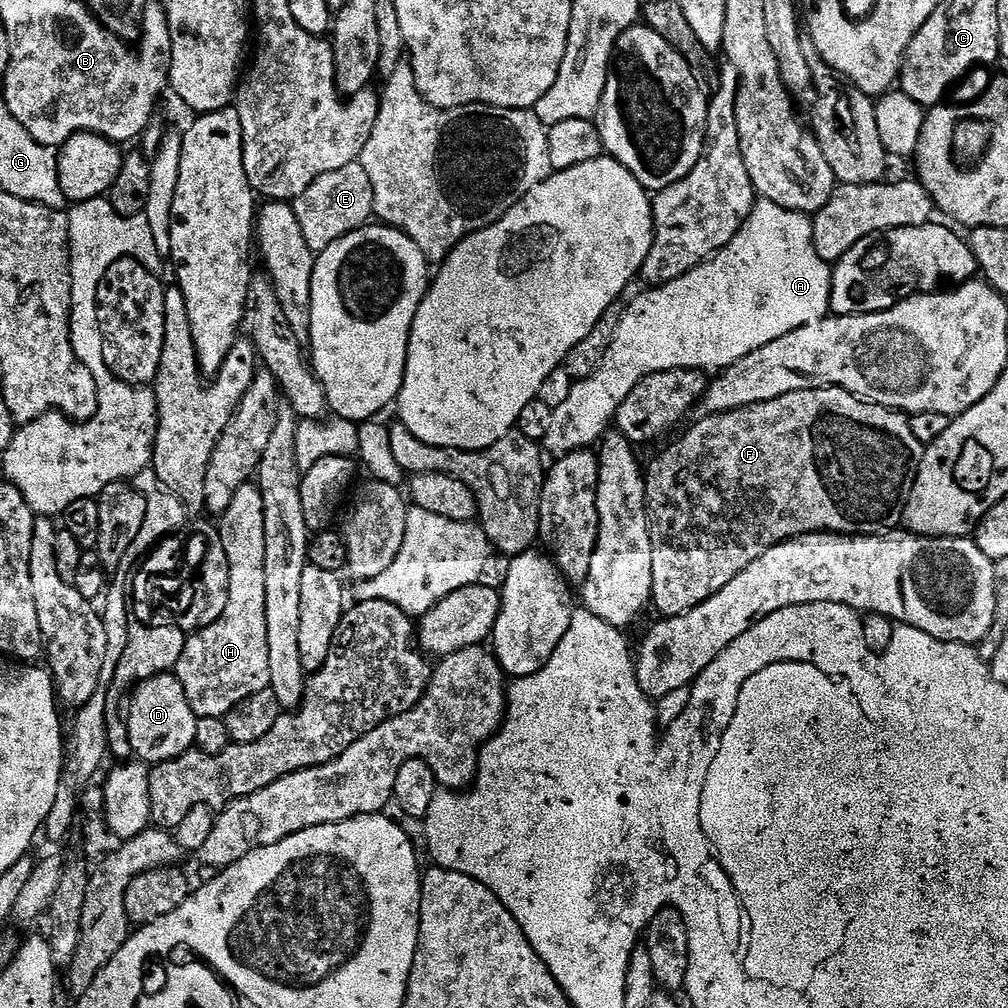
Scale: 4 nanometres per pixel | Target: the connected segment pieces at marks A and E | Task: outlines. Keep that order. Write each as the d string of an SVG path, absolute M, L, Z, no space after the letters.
M757 199L738 234L734 234L732 241L715 256L669 284L653 287L648 290L652 292L644 292L627 301L622 322L618 322L618 330L614 330L614 338L600 359L598 370L590 378L575 381L566 402L552 409L554 422L542 441L543 447L556 452L557 457L591 449L613 427L616 412L622 402L626 402L630 390L650 374L679 368L723 370L746 358L746 354L762 350L762 346L774 342L774 338L782 338L782 334L810 326L810 322L818 322L829 315L832 268L814 246L812 222L811 215L791 212L769 200Z
M357 162L350 166L342 166L342 170L330 170L330 174L322 174L310 186L306 186L304 193L291 201L294 214L298 218L298 226L302 226L302 234L306 234L306 246L310 246L313 254L326 250L334 242L338 242L346 234L356 232L365 227L374 216L374 190L370 186L370 174Z

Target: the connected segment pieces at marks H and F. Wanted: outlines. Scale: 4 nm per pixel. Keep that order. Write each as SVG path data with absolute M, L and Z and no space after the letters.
M249 482L242 485L230 503L228 512L222 516L224 521L224 549L230 562L230 590L228 605L218 622L208 628L191 633L185 639L182 658L178 658L174 675L180 679L186 690L186 698L196 717L226 717L242 701L264 691L270 686L270 646L268 645L268 626L266 624L266 514L259 485Z
M815 388L798 390L782 394L777 400L764 400L761 404L751 404L733 412L719 412L716 416L697 419L696 425L681 440L676 440L652 465L647 465L644 478L646 506L648 507L648 525L652 535L652 553L654 554L654 582L652 583L652 604L661 613L661 617L681 616L706 602L722 586L726 586L750 562L757 560L766 550L784 540L793 540L795 536L804 536L808 532L839 532L850 536L882 536L895 532L901 527L904 507L908 495L916 485L916 475L924 457L925 445L920 444L916 432L907 415L880 404L869 404L845 388Z

